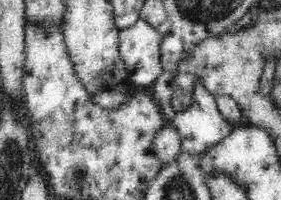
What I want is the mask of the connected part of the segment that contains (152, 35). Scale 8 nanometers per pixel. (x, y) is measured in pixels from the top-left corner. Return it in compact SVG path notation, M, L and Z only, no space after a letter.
M140 19L131 28L119 31L120 53L133 85L148 88L164 71L161 65L160 34Z

